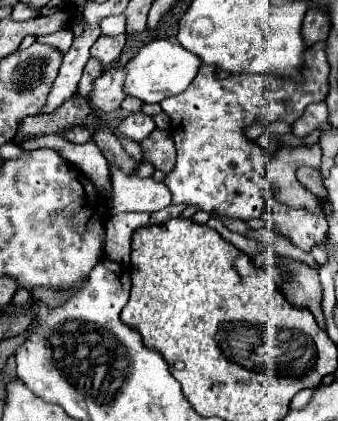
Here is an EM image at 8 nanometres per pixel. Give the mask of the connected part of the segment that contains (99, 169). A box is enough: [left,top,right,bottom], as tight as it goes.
[21,135,110,197]

